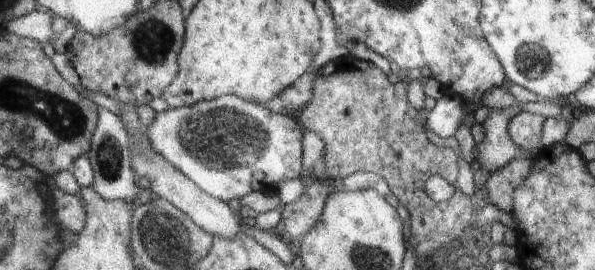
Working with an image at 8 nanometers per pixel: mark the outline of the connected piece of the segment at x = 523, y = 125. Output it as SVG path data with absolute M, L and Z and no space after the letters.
M521 111L517 116L514 116L508 124L508 133L511 140L529 150L527 158L533 160L544 147L541 144L541 132L543 132L543 122L545 118L537 113L529 113Z

